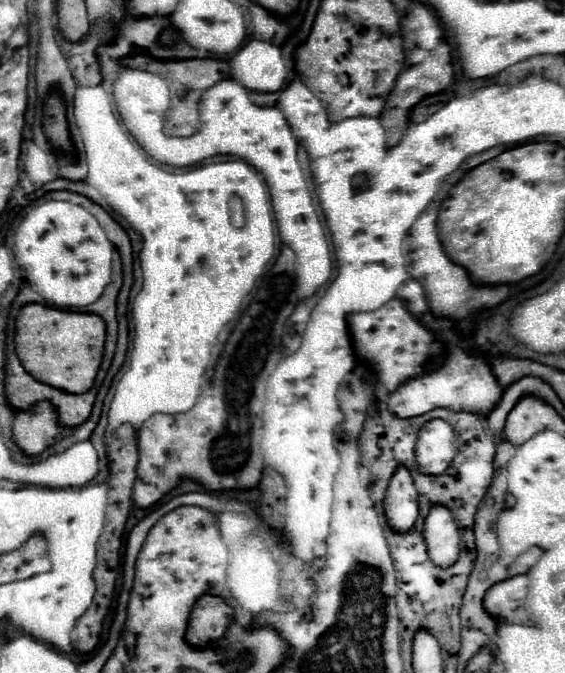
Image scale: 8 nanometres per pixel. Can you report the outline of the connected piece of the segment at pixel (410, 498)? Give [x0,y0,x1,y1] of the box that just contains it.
[384,465,418,531]

